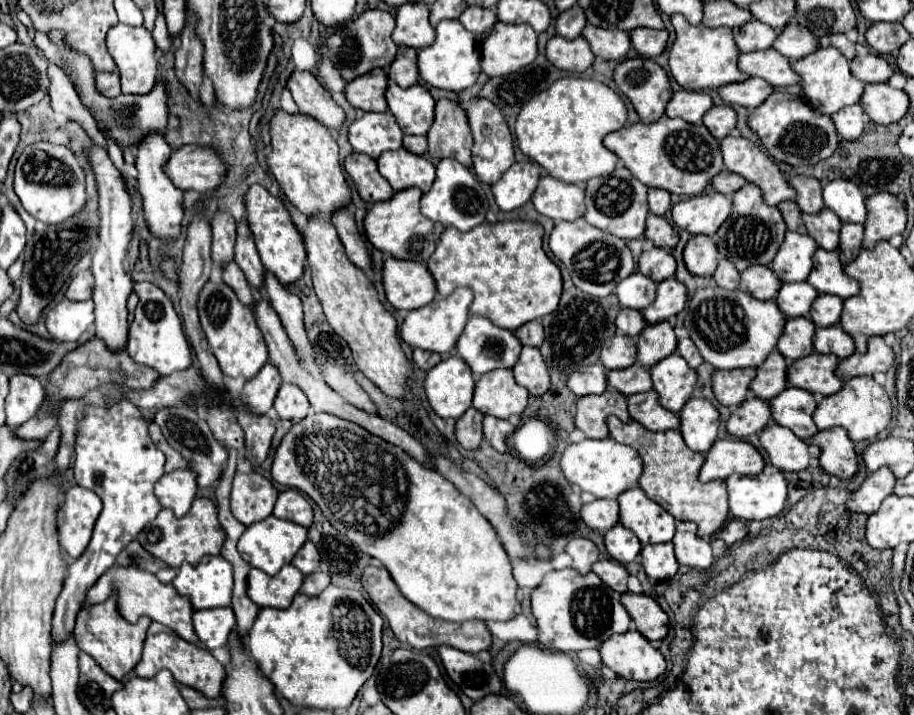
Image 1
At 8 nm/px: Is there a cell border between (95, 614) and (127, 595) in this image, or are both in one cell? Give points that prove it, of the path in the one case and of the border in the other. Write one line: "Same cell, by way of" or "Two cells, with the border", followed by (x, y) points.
Two cells, with the border (85, 606), (102, 603), (102, 601), (106, 601), (111, 594), (117, 591), (118, 611), (126, 621), (136, 624), (140, 617), (148, 616), (151, 622)

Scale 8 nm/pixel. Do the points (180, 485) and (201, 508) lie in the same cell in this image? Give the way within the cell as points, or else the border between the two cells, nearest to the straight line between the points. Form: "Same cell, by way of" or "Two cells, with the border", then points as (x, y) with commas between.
Two cells, with the border (163, 508), (171, 509), (171, 512), (174, 512), (176, 517), (182, 518), (188, 514), (194, 499), (197, 497)

